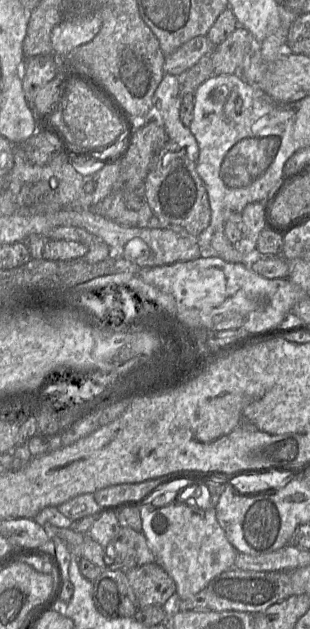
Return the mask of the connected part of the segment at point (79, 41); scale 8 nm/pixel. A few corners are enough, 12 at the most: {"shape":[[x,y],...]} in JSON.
{"shape":[[99,16],[62,21],[51,33],[54,54],[67,56],[100,31]]}

